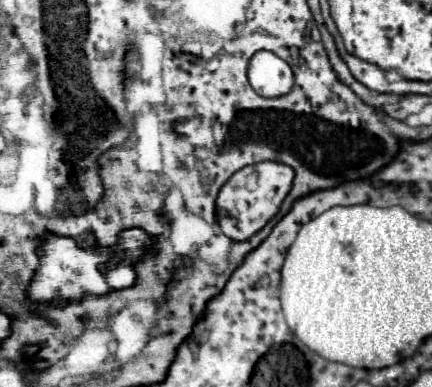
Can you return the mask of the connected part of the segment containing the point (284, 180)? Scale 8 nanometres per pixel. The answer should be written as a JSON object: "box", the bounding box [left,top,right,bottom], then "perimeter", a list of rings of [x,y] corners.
{"box":[216,162,292,242],"perimeter":[[[258,162],[252,166],[244,166],[228,178],[228,182],[220,188],[216,198],[216,222],[224,236],[230,240],[242,242],[256,234],[266,222],[278,212],[284,196],[292,188],[292,168],[280,166],[278,162]]]}

